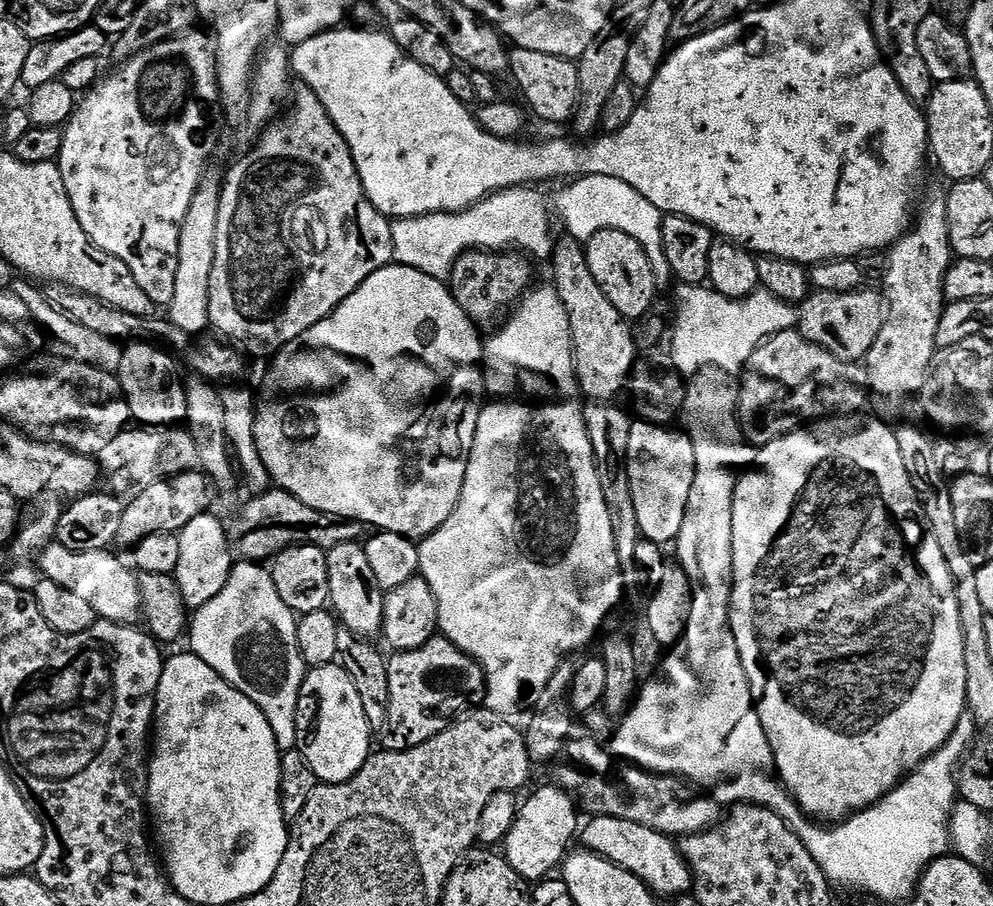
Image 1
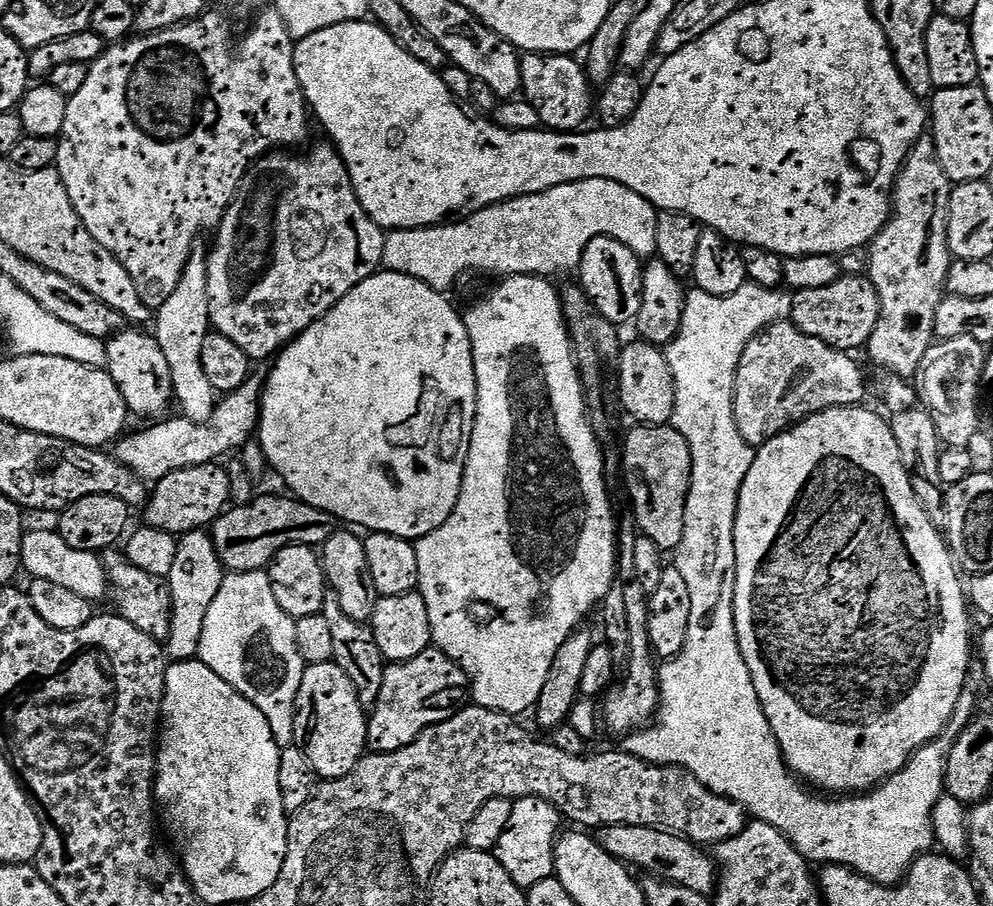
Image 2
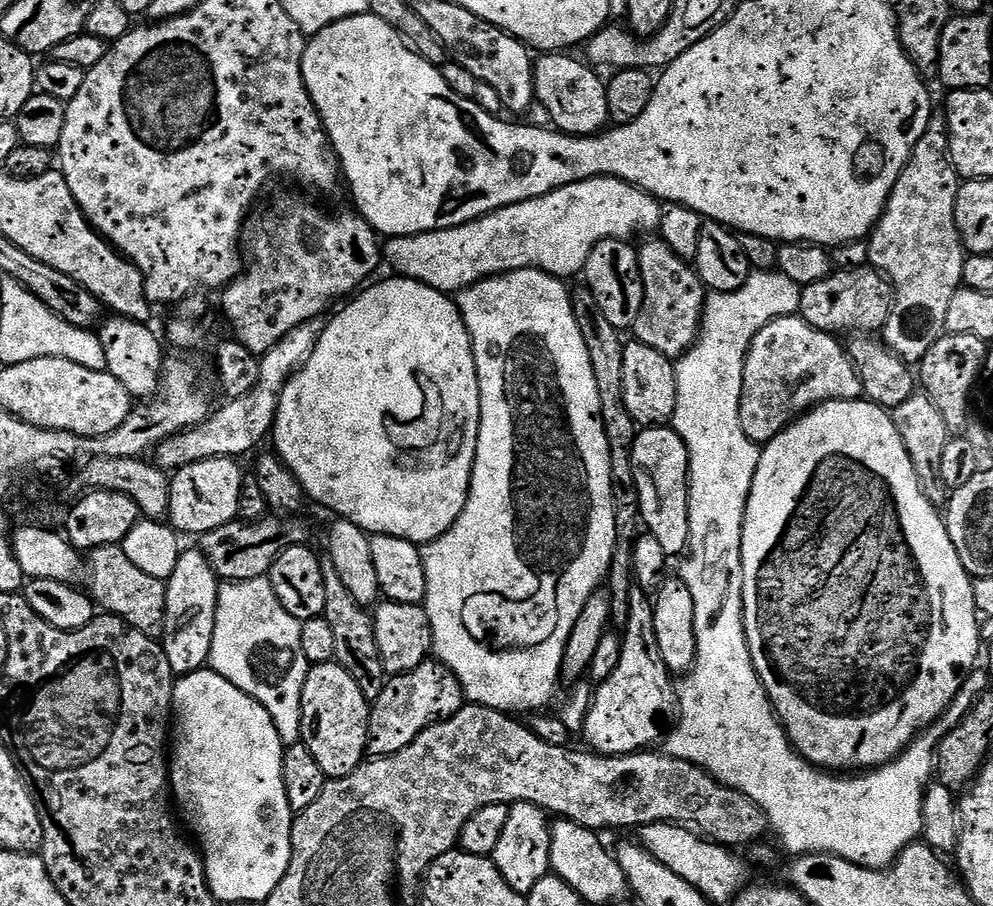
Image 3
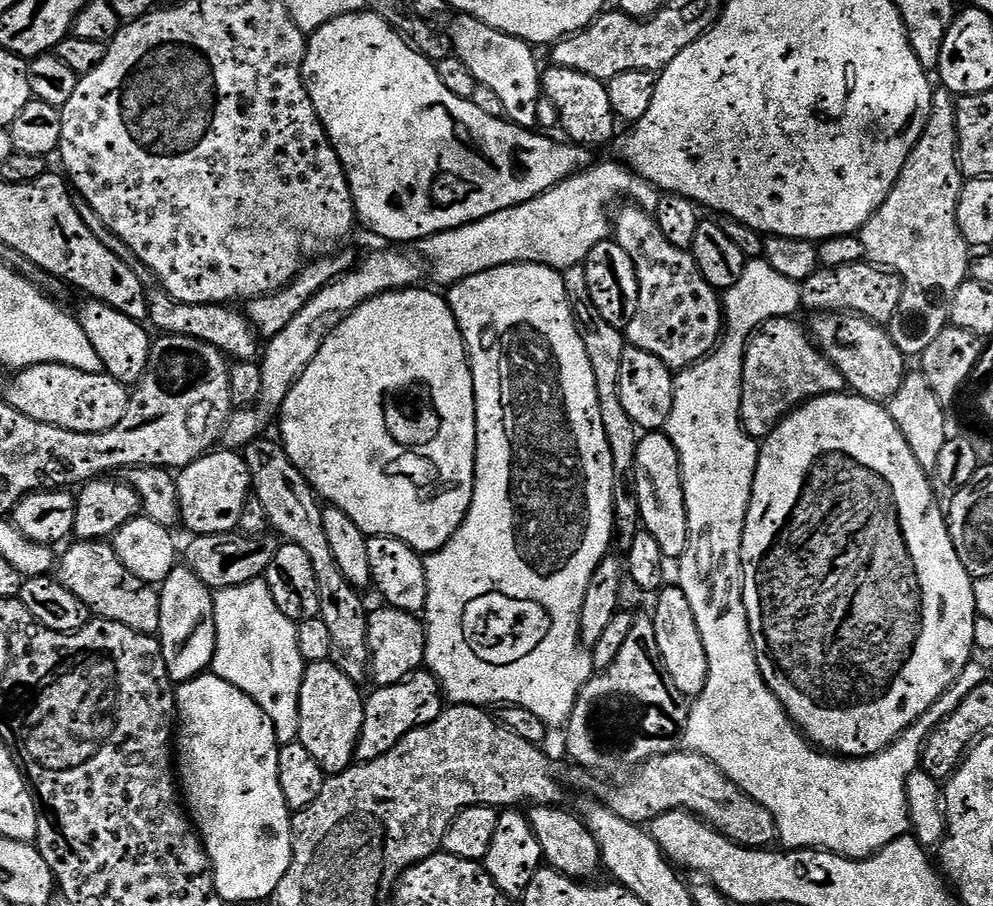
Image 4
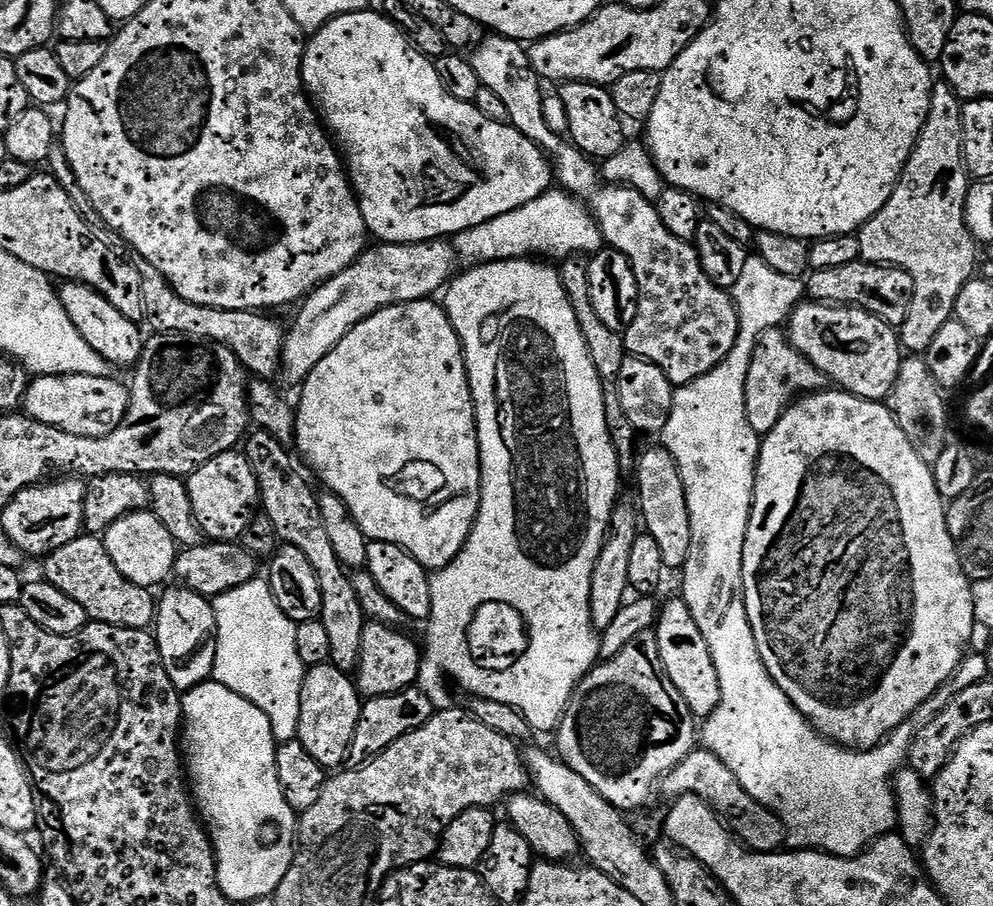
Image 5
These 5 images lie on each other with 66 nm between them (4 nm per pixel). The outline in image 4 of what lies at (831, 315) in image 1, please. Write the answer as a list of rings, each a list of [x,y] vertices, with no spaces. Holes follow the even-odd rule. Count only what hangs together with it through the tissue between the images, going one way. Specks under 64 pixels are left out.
[[[861,262],[841,268],[821,267],[819,272],[806,278],[800,285],[800,302],[812,314],[850,312],[864,316],[881,326],[891,325],[900,311],[904,282],[891,270],[885,270],[871,262]]]

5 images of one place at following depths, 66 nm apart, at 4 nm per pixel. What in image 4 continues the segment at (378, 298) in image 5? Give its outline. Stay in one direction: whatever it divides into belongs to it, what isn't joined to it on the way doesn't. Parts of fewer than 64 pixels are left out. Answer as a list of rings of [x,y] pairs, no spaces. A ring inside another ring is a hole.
[[[396,250],[400,252],[372,252],[364,261],[344,273],[339,280],[334,280],[326,285],[317,296],[312,298],[306,306],[302,306],[302,310],[298,310],[298,314],[294,314],[294,318],[290,318],[290,322],[286,322],[283,330],[278,330],[278,334],[274,334],[266,344],[262,352],[262,363],[260,364],[262,372],[262,390],[263,397],[253,407],[241,407],[239,410],[233,411],[232,419],[228,425],[227,432],[224,433],[222,440],[229,449],[243,450],[250,442],[261,439],[265,435],[264,432],[268,428],[268,423],[273,423],[274,414],[279,413],[284,407],[284,400],[290,394],[290,390],[298,382],[298,378],[310,366],[310,362],[314,362],[314,358],[318,354],[318,350],[326,342],[326,338],[337,328],[340,323],[360,304],[365,304],[370,298],[382,295],[383,292],[396,292],[399,288],[415,288],[421,283],[420,280],[426,276],[426,268],[423,263],[415,255],[407,256],[407,251]]]

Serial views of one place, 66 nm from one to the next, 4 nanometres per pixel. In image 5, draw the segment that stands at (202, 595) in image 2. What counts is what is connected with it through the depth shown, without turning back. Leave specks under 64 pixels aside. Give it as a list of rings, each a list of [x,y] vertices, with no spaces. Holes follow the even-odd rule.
[[[175,586],[158,600],[154,635],[156,645],[162,654],[162,662],[166,666],[166,674],[170,674],[170,682],[174,682],[177,690],[187,690],[205,683],[212,676],[212,667],[216,661],[216,610],[213,601],[189,588]]]

